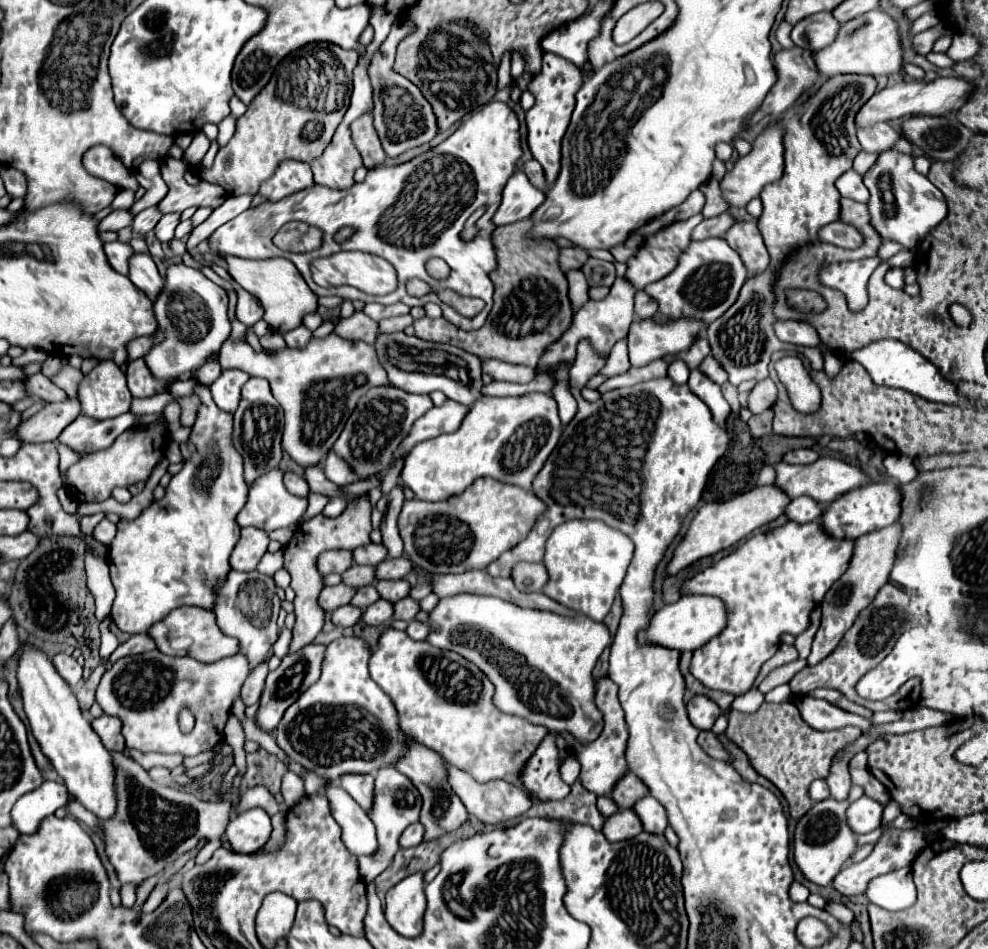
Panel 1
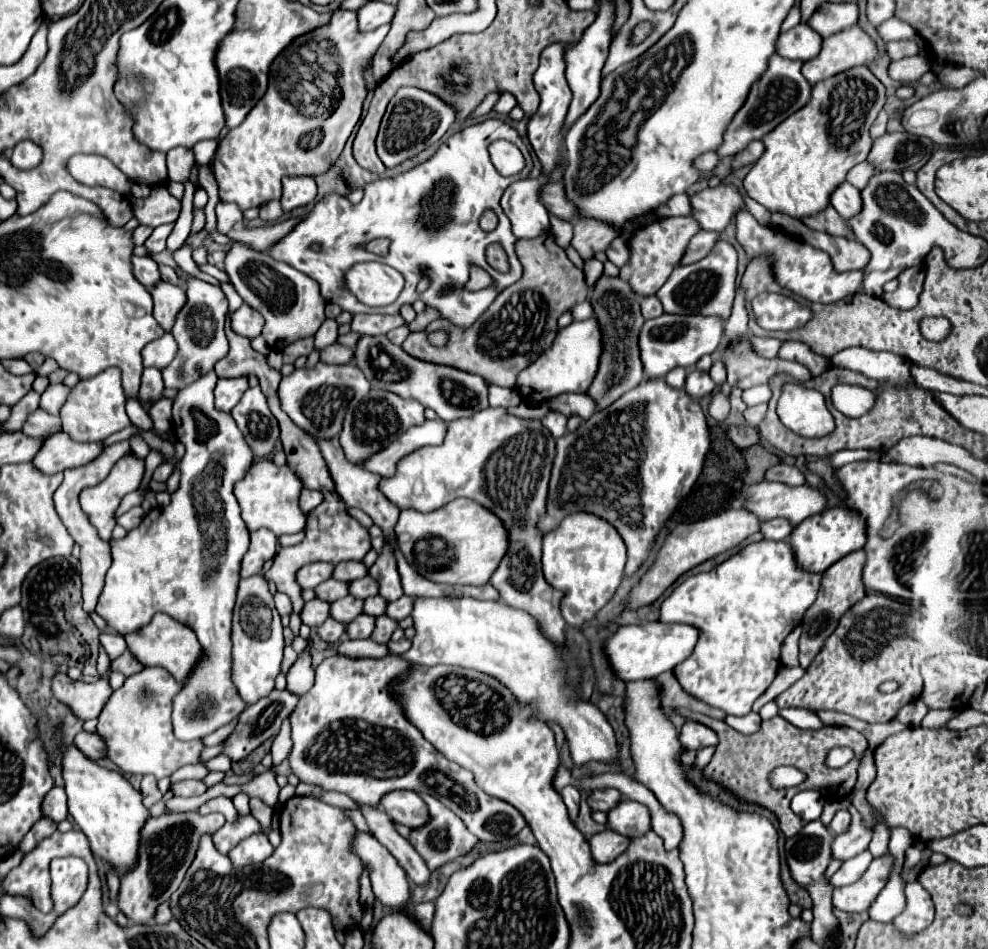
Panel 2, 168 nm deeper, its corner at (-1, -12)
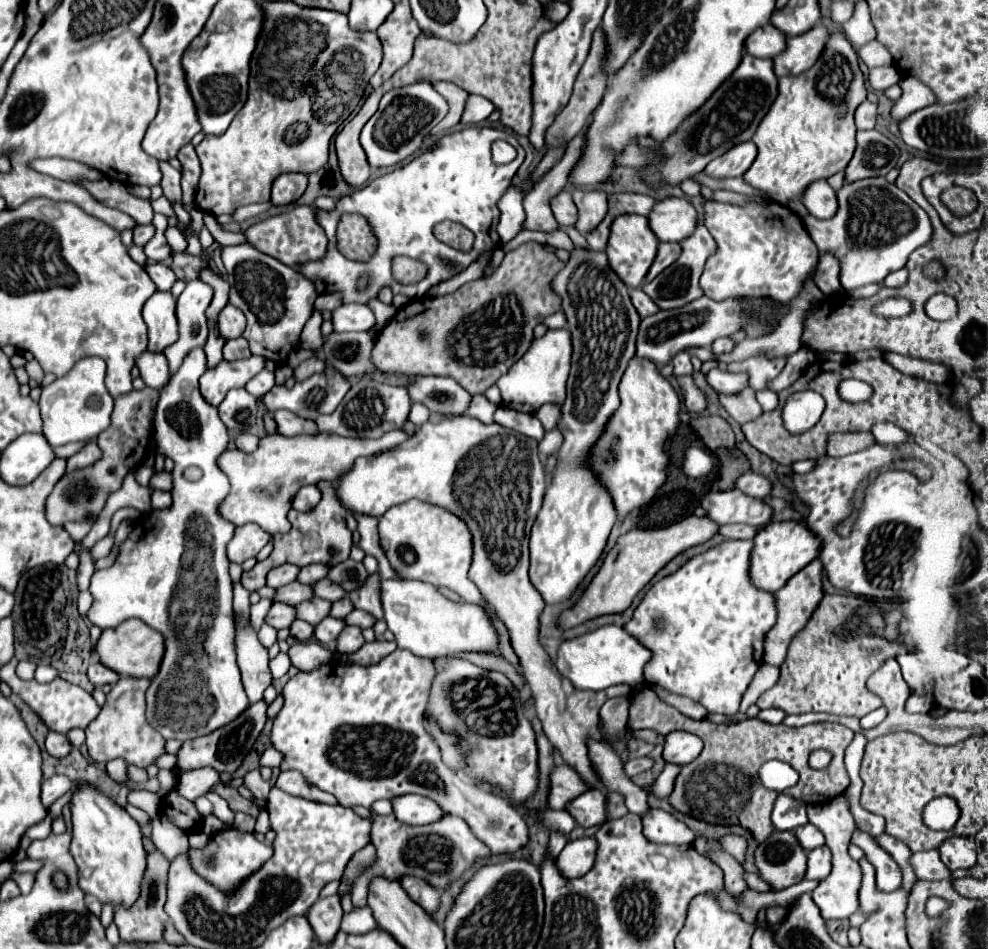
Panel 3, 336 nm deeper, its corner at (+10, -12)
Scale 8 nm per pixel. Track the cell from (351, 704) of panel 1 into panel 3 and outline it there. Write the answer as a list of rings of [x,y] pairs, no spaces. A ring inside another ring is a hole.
[[[396,650],[392,652],[390,656],[386,656],[384,660],[380,660],[378,664],[374,666],[356,666],[356,664],[324,664],[316,670],[310,670],[310,672],[298,672],[294,678],[288,680],[288,684],[284,686],[284,708],[280,710],[280,714],[276,716],[274,720],[274,726],[272,726],[272,746],[282,752],[284,760],[280,764],[280,770],[286,772],[286,770],[298,770],[302,772],[302,776],[306,778],[308,784],[312,786],[318,786],[320,790],[328,792],[328,794],[334,794],[338,798],[338,802],[342,806],[366,806],[370,808],[372,802],[376,800],[390,800],[394,796],[402,796],[402,794],[420,794],[420,796],[426,796],[426,798],[432,798],[436,804],[440,804],[448,814],[454,814],[454,816],[460,816],[468,822],[472,834],[476,834],[476,838],[480,838],[494,854],[500,854],[500,852],[516,852],[518,848],[522,848],[526,842],[528,842],[528,828],[526,828],[526,822],[522,820],[520,812],[516,808],[512,808],[508,802],[504,802],[502,798],[490,794],[488,790],[482,790],[470,782],[462,782],[458,778],[458,772],[448,768],[442,758],[440,758],[440,750],[438,746],[432,742],[432,736],[428,734],[428,730],[424,728],[424,708],[426,708],[426,700],[428,700],[428,690],[430,690],[430,682],[434,678],[434,664],[432,660],[426,660],[426,658],[418,658],[414,656],[412,652],[408,650]]]

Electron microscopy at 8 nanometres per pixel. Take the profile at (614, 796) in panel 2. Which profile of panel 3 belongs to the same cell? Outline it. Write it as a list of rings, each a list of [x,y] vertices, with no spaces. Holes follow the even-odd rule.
[[[556,766],[550,774],[552,780],[552,792],[550,792],[550,808],[552,810],[564,810],[572,798],[578,798],[586,790],[592,790],[588,782],[570,766]]]

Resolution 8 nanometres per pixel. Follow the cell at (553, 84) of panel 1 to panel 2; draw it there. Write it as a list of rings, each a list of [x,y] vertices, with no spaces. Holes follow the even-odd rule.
[[[563,42],[549,44],[543,50],[541,64],[539,64],[539,68],[537,68],[535,76],[533,76],[535,90],[541,96],[541,106],[539,106],[537,114],[529,118],[527,134],[529,134],[531,146],[535,148],[537,158],[543,164],[543,170],[551,170],[551,166],[555,166],[555,158],[559,158],[559,154],[565,154],[563,152],[561,128],[563,128],[563,118],[567,116],[567,106],[571,102],[571,88],[569,88],[569,84],[565,80],[565,50],[567,50],[567,44],[563,44]]]

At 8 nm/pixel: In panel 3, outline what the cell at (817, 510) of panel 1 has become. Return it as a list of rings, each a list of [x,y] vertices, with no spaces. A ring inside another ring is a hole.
[[[726,524],[720,528],[720,534],[726,538],[740,538],[740,540],[752,540],[758,534],[758,528],[748,524]]]

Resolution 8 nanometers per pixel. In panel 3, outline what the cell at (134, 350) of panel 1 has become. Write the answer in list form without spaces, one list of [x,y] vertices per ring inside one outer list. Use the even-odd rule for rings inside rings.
[[[146,350],[144,354],[140,354],[136,358],[136,366],[140,370],[142,380],[150,388],[154,388],[154,390],[162,390],[168,384],[168,380],[170,380],[168,362],[166,362],[162,352],[150,352],[150,350]]]

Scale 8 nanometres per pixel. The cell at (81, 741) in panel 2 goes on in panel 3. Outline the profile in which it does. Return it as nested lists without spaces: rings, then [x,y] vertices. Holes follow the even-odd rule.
[[[50,732],[48,738],[46,738],[46,750],[56,756],[56,758],[62,758],[62,756],[68,756],[72,752],[72,744],[68,742],[68,738],[60,732]]]

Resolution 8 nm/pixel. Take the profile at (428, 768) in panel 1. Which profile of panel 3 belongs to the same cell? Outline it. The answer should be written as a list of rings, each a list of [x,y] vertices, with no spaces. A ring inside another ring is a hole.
[[[446,814],[444,818],[426,824],[426,826],[402,826],[396,830],[396,836],[382,836],[382,816],[374,816],[372,830],[370,830],[370,842],[378,850],[376,864],[356,880],[352,888],[352,904],[354,906],[366,906],[366,894],[368,884],[372,876],[386,876],[392,880],[400,880],[404,874],[412,874],[418,878],[424,878],[434,888],[442,890],[448,884],[456,882],[458,876],[472,866],[476,858],[490,856],[490,850],[484,842],[480,842],[472,832],[468,832],[468,824],[462,818]]]

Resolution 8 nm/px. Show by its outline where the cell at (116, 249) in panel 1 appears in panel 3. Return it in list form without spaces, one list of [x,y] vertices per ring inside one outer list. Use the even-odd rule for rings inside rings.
[[[144,264],[144,270],[152,278],[152,282],[156,284],[158,290],[170,290],[172,284],[176,282],[174,272],[164,264]]]

